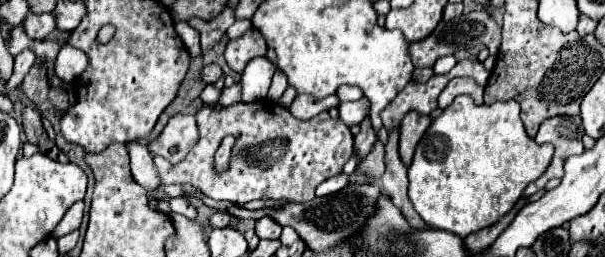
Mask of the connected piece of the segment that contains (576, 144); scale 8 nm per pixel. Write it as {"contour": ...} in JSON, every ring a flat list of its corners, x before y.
{"contour":[[555,116,555,118,547,118,539,126,539,132,537,132,535,140,553,144,555,154,553,154,553,160,551,160,549,168,535,182,527,184,527,188,525,188,527,198,531,194,535,194,537,190,541,190,551,178,561,178,563,176,565,158,583,152,581,136,583,136,581,116]]}

